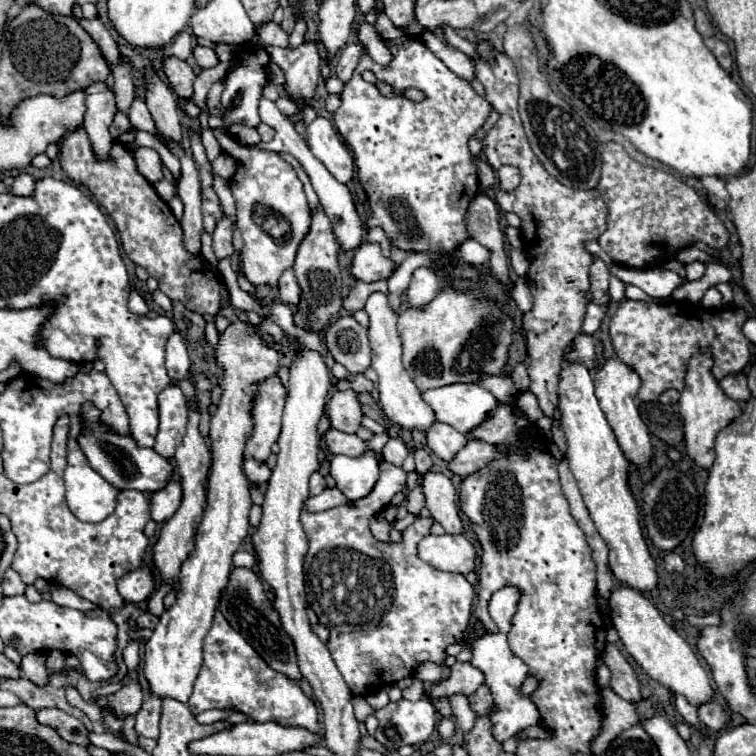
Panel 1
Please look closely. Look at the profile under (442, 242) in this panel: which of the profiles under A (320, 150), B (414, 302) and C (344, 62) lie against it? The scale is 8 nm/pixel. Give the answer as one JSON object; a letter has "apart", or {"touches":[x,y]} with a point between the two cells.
{"A":{"touches":[346,146]},"B":{"touches":[433,270]},"C":{"touches":[355,66]}}

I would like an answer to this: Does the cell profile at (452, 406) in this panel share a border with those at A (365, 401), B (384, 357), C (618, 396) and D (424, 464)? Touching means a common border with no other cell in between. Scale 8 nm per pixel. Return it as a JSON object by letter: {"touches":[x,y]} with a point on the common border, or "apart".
{"A":"apart","B":{"touches":[427,405]},"C":"apart","D":"apart"}

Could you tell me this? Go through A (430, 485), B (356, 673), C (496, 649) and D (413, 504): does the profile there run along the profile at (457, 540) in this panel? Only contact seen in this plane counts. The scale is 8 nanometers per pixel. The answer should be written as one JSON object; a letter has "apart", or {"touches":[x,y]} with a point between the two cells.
{"A":{"touches":[455,533]},"B":{"touches":[431,563]},"C":"apart","D":"apart"}

